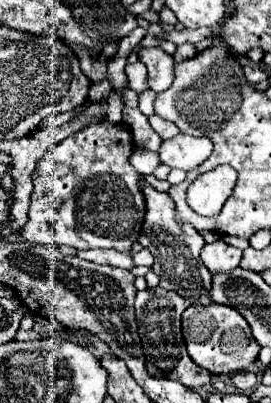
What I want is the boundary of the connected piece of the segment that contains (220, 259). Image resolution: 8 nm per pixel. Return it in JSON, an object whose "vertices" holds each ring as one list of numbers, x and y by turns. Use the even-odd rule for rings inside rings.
{"vertices":[[223,240,213,244,205,244,201,250,201,260,209,268,211,274,227,274,229,270,237,268,241,262,243,252,235,246,227,246]]}

